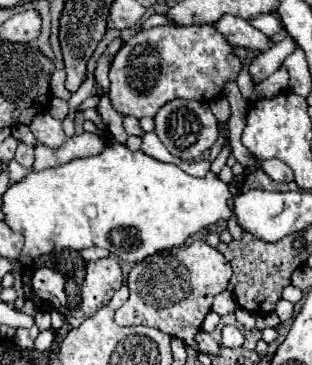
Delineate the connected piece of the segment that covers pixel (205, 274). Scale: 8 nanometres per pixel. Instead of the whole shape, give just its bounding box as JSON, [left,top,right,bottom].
[115,241,231,349]

